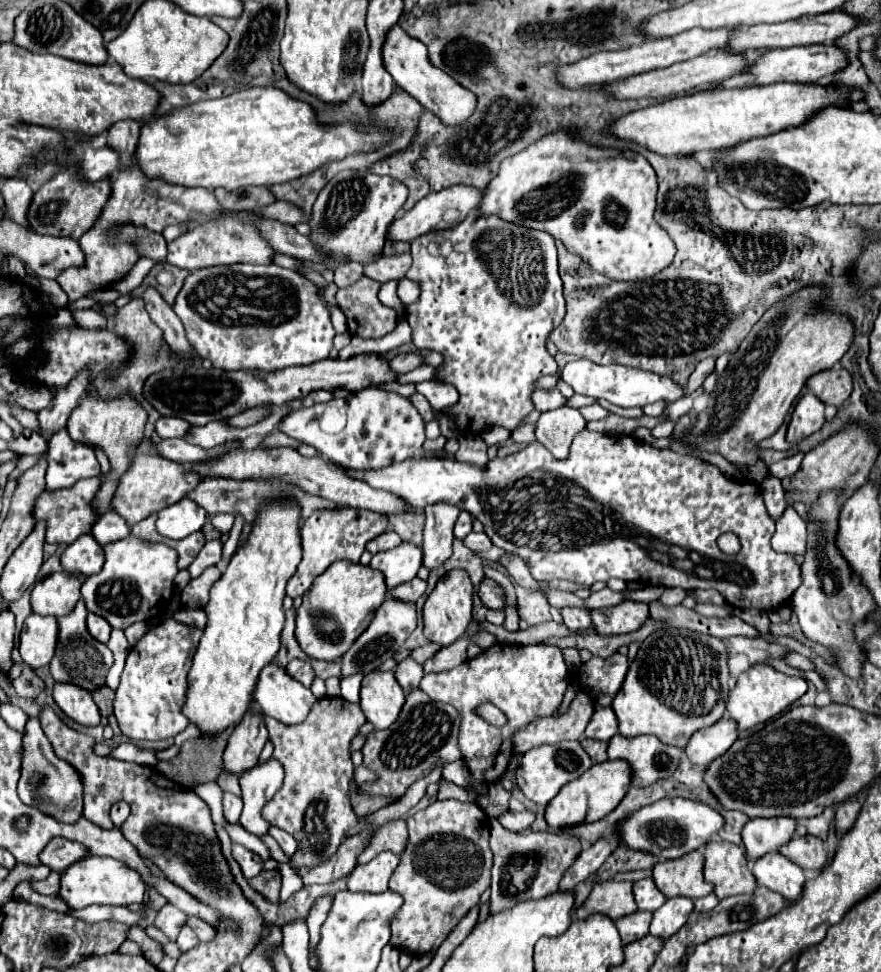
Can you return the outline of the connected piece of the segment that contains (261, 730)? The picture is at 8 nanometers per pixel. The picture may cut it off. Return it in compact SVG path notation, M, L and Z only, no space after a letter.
M249 708L243 722L229 736L229 744L223 754L223 770L225 774L245 774L243 770L251 770L259 754L267 742L267 728L257 708Z

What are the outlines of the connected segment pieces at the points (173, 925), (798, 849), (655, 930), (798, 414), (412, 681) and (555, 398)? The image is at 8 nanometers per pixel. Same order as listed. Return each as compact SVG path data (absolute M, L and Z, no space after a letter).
M165 904L165 906L161 908L161 912L157 914L155 926L157 926L159 930L163 930L163 932L169 936L171 942L175 942L179 930L185 926L185 922L187 922L187 914L185 914L185 912L177 910L177 908L171 906L171 904Z
M809 834L801 838L791 838L785 846L779 846L779 852L785 854L785 858L789 858L791 862L797 862L797 866L803 868L807 880L817 876L827 864L823 840Z
M669 898L659 910L653 912L651 922L651 934L667 940L673 936L689 918L693 912L693 900L691 898Z
M807 392L807 394L801 396L801 400L797 402L797 406L791 414L791 422L789 422L789 428L787 428L787 440L791 444L801 442L803 438L821 430L823 424L825 424L823 402L819 402L811 392Z
M405 658L405 660L401 660L399 666L395 668L395 678L397 678L397 682L401 684L401 688L403 688L405 692L417 688L423 676L425 676L423 666L417 664L413 658Z
M535 390L533 394L533 402L535 402L535 408L539 412L545 412L545 410L553 410L553 408L559 408L565 404L565 398L561 396L559 390Z

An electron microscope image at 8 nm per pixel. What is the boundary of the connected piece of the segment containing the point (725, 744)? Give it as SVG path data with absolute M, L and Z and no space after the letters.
M721 718L721 722L695 732L685 748L689 760L697 766L709 766L715 758L725 754L737 740L737 722Z

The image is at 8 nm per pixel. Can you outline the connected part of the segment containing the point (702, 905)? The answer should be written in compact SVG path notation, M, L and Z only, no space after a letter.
M711 892L709 896L695 900L695 912L709 912L713 906L717 906L717 902L719 902L719 898Z

